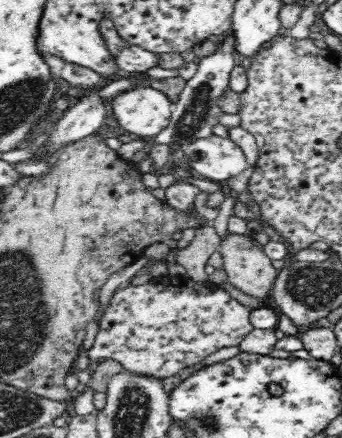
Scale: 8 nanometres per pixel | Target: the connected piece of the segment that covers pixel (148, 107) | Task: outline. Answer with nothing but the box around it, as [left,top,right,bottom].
[112,84,173,140]

